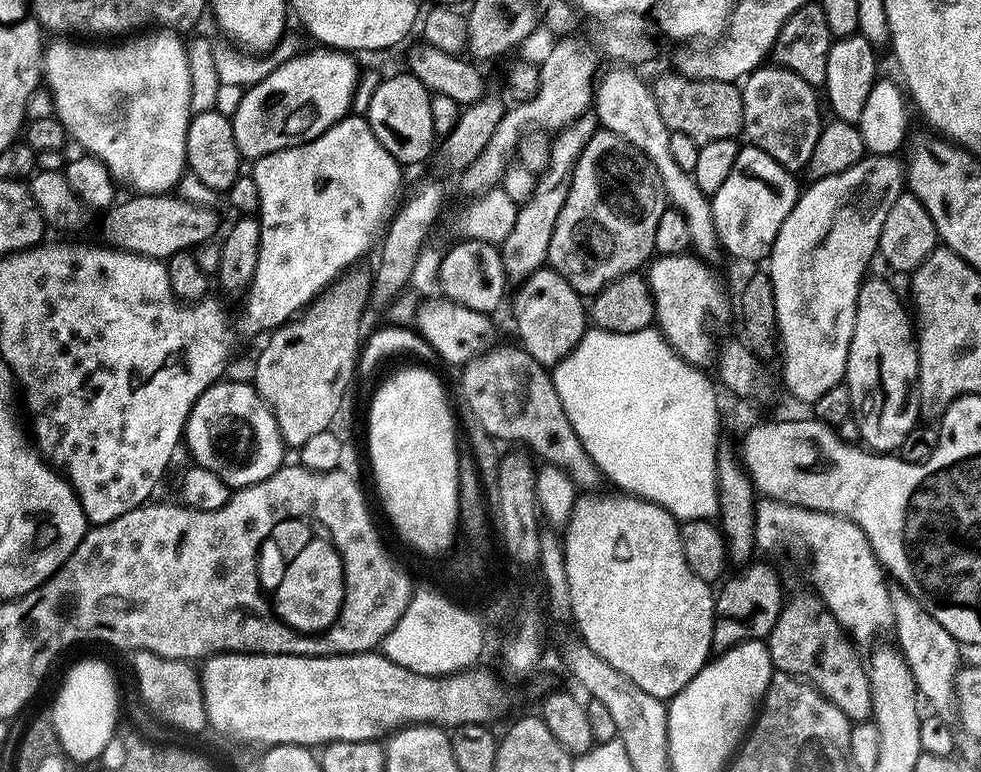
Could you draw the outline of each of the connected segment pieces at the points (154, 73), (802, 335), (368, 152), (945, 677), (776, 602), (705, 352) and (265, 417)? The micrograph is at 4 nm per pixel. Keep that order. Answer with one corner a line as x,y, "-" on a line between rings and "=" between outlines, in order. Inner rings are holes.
148,30
145,31
143,34
136,34
133,35
131,38
124,38
121,39
119,42
121,44
75,44
74,41
75,39
72,38
56,38
53,40
56,40
47,45
44,50
44,63
42,65
42,80
43,83
46,85
48,89
48,93
51,94
52,96
52,107
54,109
54,115
57,120
60,120
62,122
62,126
66,129
68,132
69,137
73,141
77,140
78,143
81,144
83,151
87,153
89,156
94,156
96,157
97,160
101,160
101,162
104,163
106,166
106,170
108,171
109,174
111,174
112,179
116,181
117,185
123,186
124,184
131,190
133,193
142,195
142,196
163,196
165,194
171,193
173,191
172,188
175,186
176,183
179,182
180,180
180,175
185,175
186,172
186,165
188,162
188,159
186,158
186,134
188,133
188,123
192,121
193,118
193,110
192,107
190,106
190,66
188,65
188,49
186,47
185,41
182,39
181,41
179,40
181,38
175,31
172,30
=
866,154
854,166
821,180
812,180
809,185
801,191
794,210
786,214
772,255
766,261
766,271
774,286
782,360
784,356
784,384
794,399
812,406
822,394
826,394
826,390
843,381
850,338
854,334
858,290
869,271
868,259
875,257
880,247
882,222
886,222
890,206
894,206
901,192
905,191
906,168
899,155
=
355,114
345,116
344,119
339,120
334,126
330,126
321,136
310,142
290,146
286,150
274,150
274,154
266,154
262,158
251,161
250,175
254,178
254,186
258,186
258,198
260,199
258,219
262,238
258,246
258,266
254,266
254,278
243,297
243,300
245,299
244,313
236,320
237,330
244,336
256,336
259,332
264,332
263,334
275,332
276,329
289,323
293,317
303,312
328,285
349,271
355,265
352,264
355,260
362,259
371,248
373,251
377,247
378,241
383,237
389,220
392,219
401,203
400,187
404,184
404,176
400,172
403,172
402,166
390,154
390,150
386,150
386,146
382,146
382,142
378,142
378,138
374,138
374,130
370,130
367,119
363,115
355,116
=
899,586
893,587
888,593
890,606
892,607
891,627
896,627
895,647
900,649
904,661
908,663
910,674
916,683
916,691
921,697
924,696
933,704
935,711
940,714
947,713
956,702
956,675
960,673
962,661
960,651
962,645
955,640
946,630
946,626
934,622
930,614
906,589
=
756,563
741,567
737,576
729,575
715,593
713,653
726,652
747,640
767,641
770,630
774,630
774,622
778,622
786,603
786,595
784,596
783,590
780,589
780,576
770,565
=
695,254
657,255
646,268
656,311
655,327
687,364
703,369
715,361
718,348
717,341
712,341
708,319
724,308
724,288
708,268
711,267
=
224,378
211,384
200,395
198,402
194,402
184,427
182,440
186,448
188,444
193,458
196,459
193,461
199,467
218,474
218,478
222,478
222,482
226,482
229,489
235,490
262,482
266,478
270,478
270,474
277,472
285,463
286,445
278,430
276,415
266,406
264,399
256,393
255,383
243,384
240,380
228,379

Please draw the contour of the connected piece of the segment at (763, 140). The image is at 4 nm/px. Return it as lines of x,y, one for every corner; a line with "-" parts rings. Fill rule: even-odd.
761,66
756,68
748,75
748,77
746,77
743,81
742,87
740,88
740,93
742,94
742,118
744,119
744,130
742,136
743,139
748,139
745,141
747,141
751,147
757,148
758,150
766,150
766,154
770,154
770,158
774,158
774,162
778,162
787,172
796,174
799,173
799,168
800,171
807,169
808,163
810,162
810,154
814,154
814,146
818,146
818,138
820,137
820,129
822,127
822,119
820,120
820,104
822,108
822,100
818,95
817,89
812,88
798,74
794,74
788,68
781,68
779,66
771,66
772,68
768,67
769,66

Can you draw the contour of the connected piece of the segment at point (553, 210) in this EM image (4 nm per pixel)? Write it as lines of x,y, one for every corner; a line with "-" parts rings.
595,115
579,116
573,124
561,128
551,137
548,164
543,172
535,177
536,185
528,196
525,204
521,203
516,210
516,221
510,234
498,246
504,274
509,281
519,282
539,268
548,264
550,238
554,235
554,222
558,222
558,214
566,202
568,182
572,178
572,171
590,138
598,131
598,121

